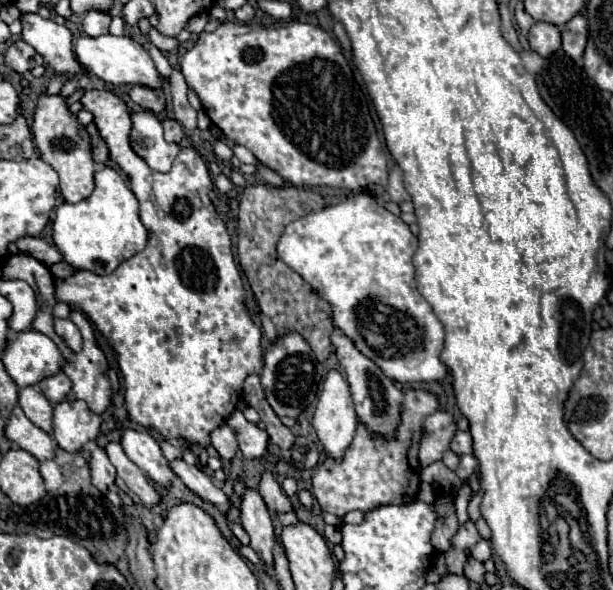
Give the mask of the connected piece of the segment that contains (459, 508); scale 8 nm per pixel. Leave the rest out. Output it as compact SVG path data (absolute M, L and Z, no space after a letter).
M464 482L460 491L455 497L455 508L458 520L461 524L469 521L468 505L471 501L471 490L467 482Z

